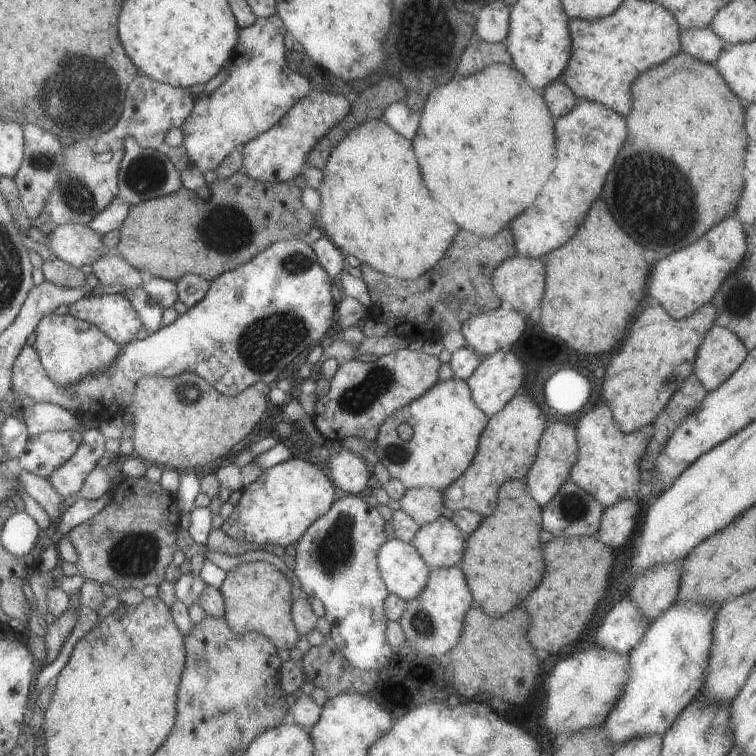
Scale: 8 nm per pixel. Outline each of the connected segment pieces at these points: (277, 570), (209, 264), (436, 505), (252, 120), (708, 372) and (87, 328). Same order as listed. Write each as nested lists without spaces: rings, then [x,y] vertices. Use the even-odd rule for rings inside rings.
[[[266,561],[241,563],[227,572],[220,588],[225,600],[226,622],[238,634],[256,631],[267,636],[278,650],[296,647],[300,636],[295,627],[291,606],[293,584],[283,572],[283,567]]]
[[[238,172],[230,178],[217,178],[207,187],[207,199],[202,199],[196,191],[183,186],[169,195],[131,206],[126,220],[119,228],[121,239],[116,252],[140,272],[150,272],[152,277],[176,282],[185,274],[192,273],[212,282],[222,273],[252,260],[275,242],[306,240],[306,234],[317,225],[315,216],[301,200],[302,190],[291,181],[270,184]]]
[[[435,488],[406,489],[399,502],[401,510],[409,514],[419,525],[430,524],[442,516],[443,493]]]
[[[278,14],[257,18],[252,26],[239,29],[235,52],[226,64],[229,66],[230,74],[224,83],[203,100],[196,99],[192,112],[181,129],[183,130],[183,147],[187,150],[189,162],[202,173],[214,171],[237,146],[264,134],[288,113],[292,106],[314,90],[308,78],[292,70],[285,59],[287,55],[286,47],[284,47],[286,32],[285,22]]]
[[[714,325],[698,347],[694,374],[707,392],[728,380],[746,360],[746,345],[729,328]]]
[[[50,313],[39,320],[35,330],[33,347],[38,351],[45,372],[76,372],[76,376],[88,376],[94,371],[111,367],[118,351],[123,347],[116,344],[95,324],[77,319],[75,316]]]

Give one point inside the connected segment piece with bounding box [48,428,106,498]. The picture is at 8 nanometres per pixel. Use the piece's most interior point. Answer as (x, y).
(67, 479)

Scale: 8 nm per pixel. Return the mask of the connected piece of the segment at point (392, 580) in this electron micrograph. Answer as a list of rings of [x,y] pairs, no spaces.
[[[395,538],[377,551],[378,566],[390,593],[407,601],[426,588],[431,569],[412,543]]]

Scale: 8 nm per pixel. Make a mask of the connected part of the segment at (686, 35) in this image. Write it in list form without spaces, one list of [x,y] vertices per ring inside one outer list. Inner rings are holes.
[[[710,27],[683,29],[681,32],[681,52],[705,63],[716,64],[725,43]]]

